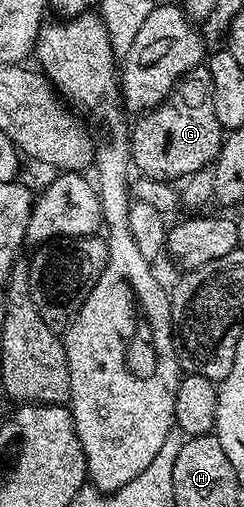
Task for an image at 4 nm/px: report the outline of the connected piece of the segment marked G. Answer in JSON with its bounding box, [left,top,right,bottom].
[129,67,225,182]

